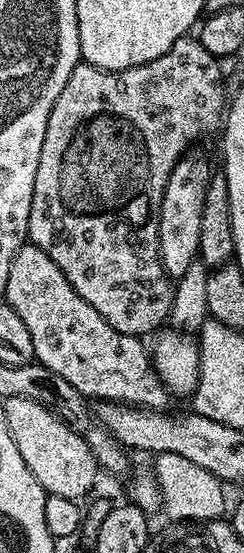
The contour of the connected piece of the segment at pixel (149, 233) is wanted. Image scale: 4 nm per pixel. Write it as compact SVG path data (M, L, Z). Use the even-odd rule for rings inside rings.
M185 36L174 40L174 44L158 60L150 60L146 64L138 64L125 70L99 70L96 66L81 64L70 72L70 80L66 80L66 88L58 92L58 100L54 100L54 108L50 112L50 120L46 124L46 136L42 140L42 156L38 156L38 172L34 176L34 196L30 200L30 224L28 225L28 242L42 248L58 268L62 268L62 276L70 280L74 292L106 320L118 332L145 336L151 330L159 331L160 325L169 321L172 308L174 282L162 268L160 245L158 244L158 224L162 208L162 192L166 188L166 180L170 180L170 172L182 154L188 153L190 147L203 136L204 130L212 130L221 125L226 114L226 94L224 84L226 78L219 68L220 59L206 48L202 48L199 37Z

